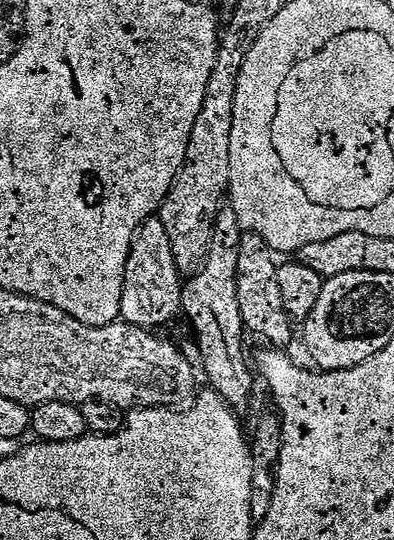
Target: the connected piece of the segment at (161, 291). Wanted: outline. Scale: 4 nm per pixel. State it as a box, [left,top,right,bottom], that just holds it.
[120,216,183,330]

